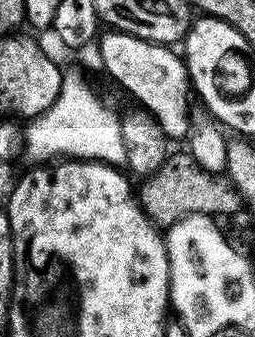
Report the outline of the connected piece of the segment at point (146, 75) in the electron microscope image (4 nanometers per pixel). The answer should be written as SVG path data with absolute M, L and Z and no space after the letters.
M111 29L107 32L108 35L98 36L97 44L99 43L99 59L103 62L108 77L116 79L136 99L135 103L159 123L168 140L186 140L192 130L191 123L187 120L189 76L186 62L178 54L175 56L170 46L151 43L125 31Z

